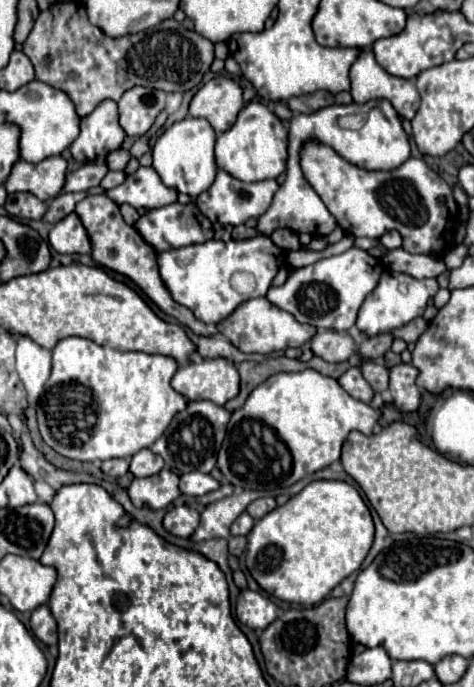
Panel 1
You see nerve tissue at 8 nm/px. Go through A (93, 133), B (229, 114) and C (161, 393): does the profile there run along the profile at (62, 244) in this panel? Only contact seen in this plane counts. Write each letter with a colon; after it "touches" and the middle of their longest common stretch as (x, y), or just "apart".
A: apart
B: apart
C: apart

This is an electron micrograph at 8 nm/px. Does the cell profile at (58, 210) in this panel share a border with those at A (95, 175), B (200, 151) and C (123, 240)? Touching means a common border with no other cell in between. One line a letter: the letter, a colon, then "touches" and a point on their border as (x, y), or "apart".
A: touches (74, 191)
B: apart
C: touches (79, 201)

